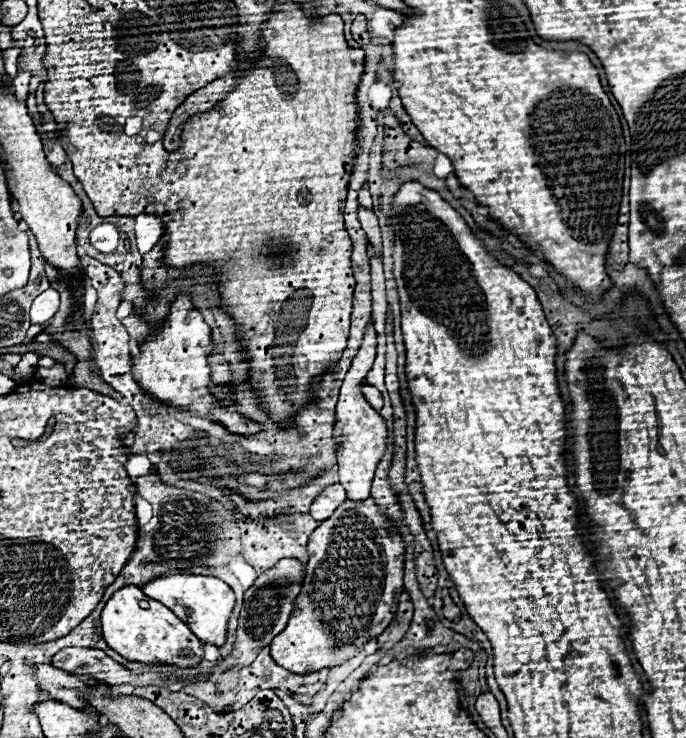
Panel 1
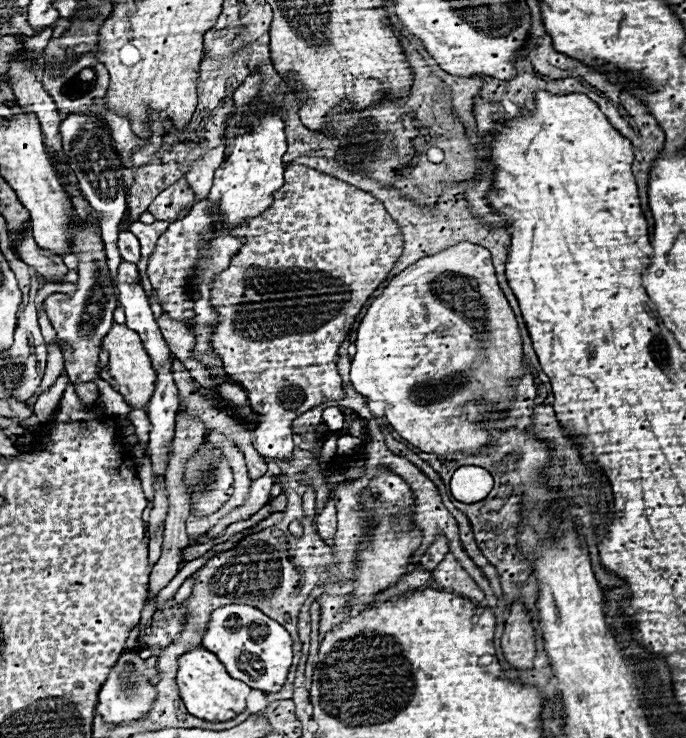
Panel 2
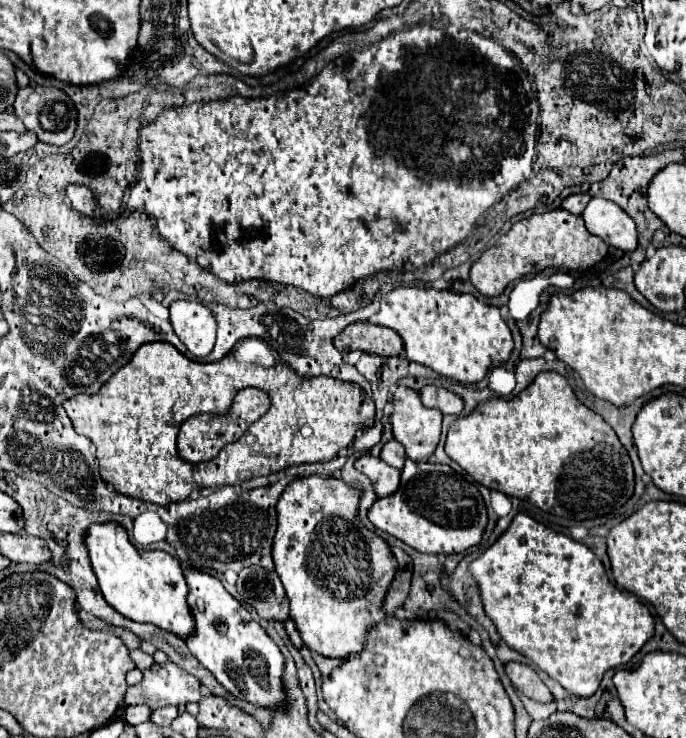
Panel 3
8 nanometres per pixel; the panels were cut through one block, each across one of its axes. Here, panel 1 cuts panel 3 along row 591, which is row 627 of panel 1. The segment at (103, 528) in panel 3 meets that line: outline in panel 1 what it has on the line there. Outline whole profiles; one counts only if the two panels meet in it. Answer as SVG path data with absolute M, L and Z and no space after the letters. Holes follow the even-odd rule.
M132 584L114 592L100 614L100 624L106 644L130 662L176 664L180 668L190 668L198 666L204 656L200 640L190 632L190 628L176 618L172 610L158 600L144 596L144 592Z

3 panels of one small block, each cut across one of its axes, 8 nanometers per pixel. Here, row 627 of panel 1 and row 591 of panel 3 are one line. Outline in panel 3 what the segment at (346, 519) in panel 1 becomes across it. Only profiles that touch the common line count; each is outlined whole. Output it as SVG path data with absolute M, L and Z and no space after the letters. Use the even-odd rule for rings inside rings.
M306 476L294 480L278 502L278 530L272 546L276 572L290 600L290 614L302 634L304 644L326 658L346 660L350 654L364 650L366 636L376 624L370 608L382 608L386 592L396 574L396 558L390 546L358 520L360 494L336 478Z

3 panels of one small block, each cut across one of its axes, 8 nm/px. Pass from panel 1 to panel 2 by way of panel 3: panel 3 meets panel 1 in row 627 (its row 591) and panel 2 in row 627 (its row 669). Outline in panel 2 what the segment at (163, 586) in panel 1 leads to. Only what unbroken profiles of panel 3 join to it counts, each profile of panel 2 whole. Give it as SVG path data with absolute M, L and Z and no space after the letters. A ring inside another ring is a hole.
M248 604L216 608L210 614L202 646L218 656L232 678L244 680L244 684L262 692L280 692L292 664L292 638L286 628Z

